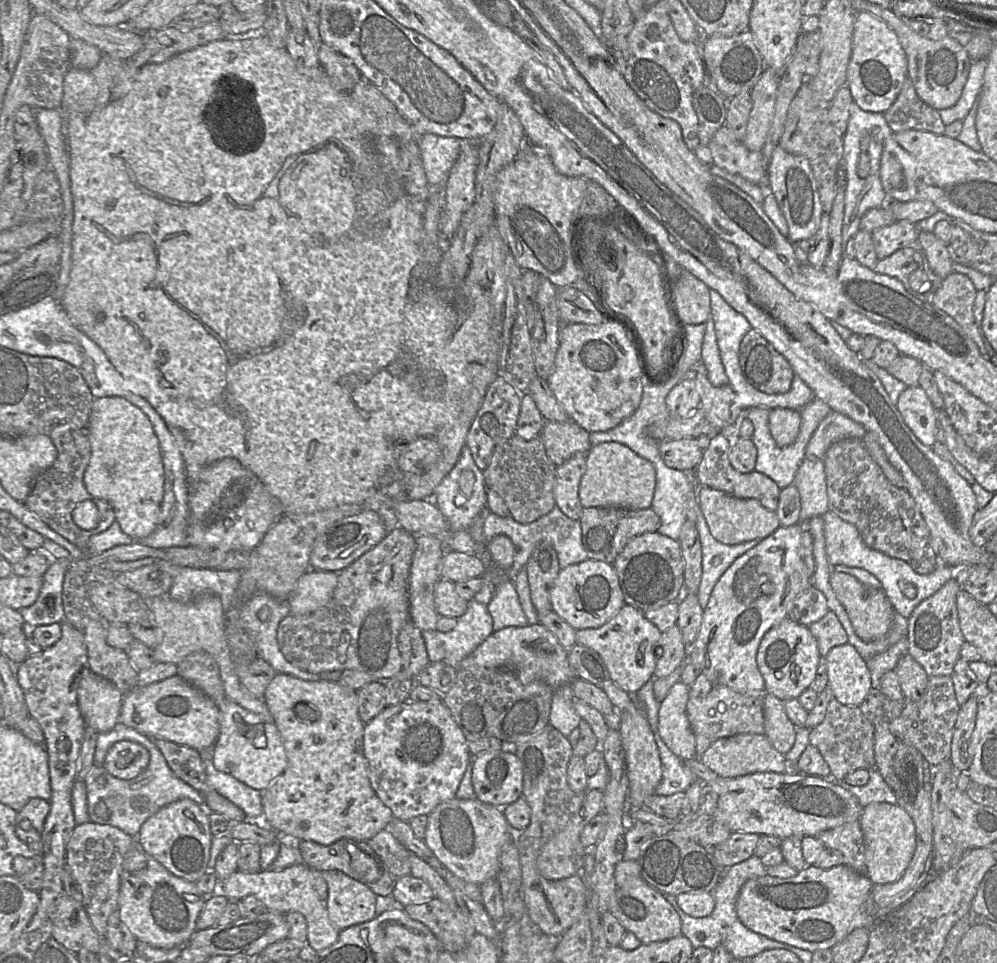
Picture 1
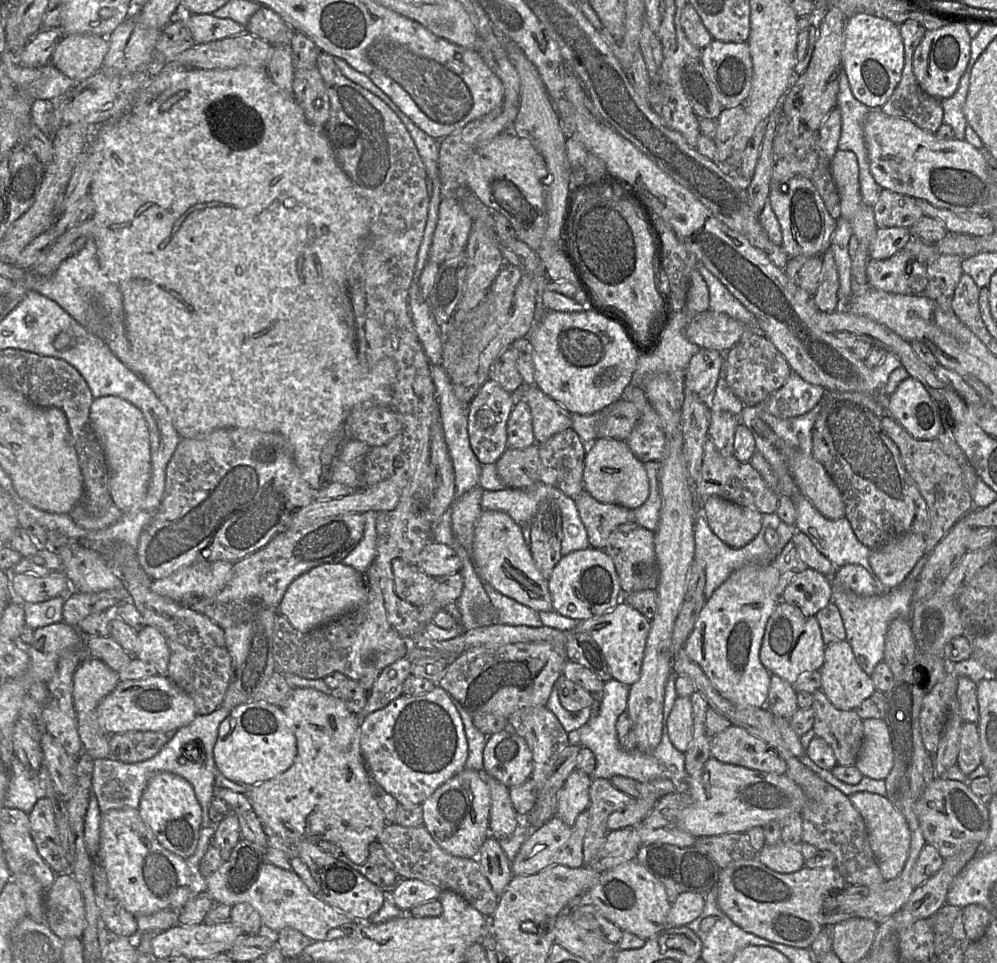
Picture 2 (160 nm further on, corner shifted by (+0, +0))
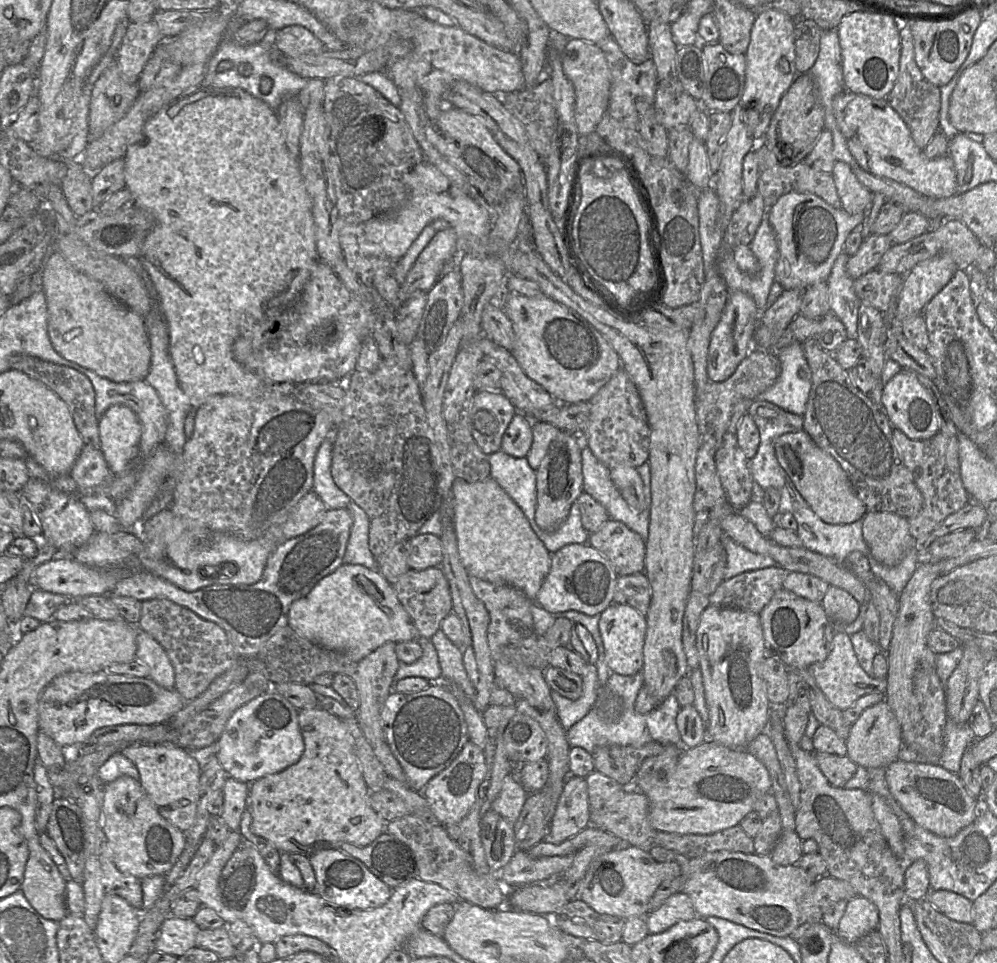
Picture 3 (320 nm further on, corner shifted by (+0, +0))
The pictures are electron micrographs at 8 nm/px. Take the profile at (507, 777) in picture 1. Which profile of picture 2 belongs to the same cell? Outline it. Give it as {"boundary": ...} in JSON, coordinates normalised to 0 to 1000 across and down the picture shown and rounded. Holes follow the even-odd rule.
{"boundary":[[[507,758],[489,764],[484,779],[484,801],[510,818],[525,814],[535,801],[534,781],[529,771]]]}

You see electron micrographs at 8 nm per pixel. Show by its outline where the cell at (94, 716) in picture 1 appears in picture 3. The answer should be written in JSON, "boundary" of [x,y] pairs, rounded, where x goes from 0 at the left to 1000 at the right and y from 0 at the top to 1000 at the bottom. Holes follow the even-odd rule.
{"boundary":[[[137,773],[121,780],[137,798],[139,812],[159,845],[183,864],[195,855],[202,799],[199,790],[175,773]]]}

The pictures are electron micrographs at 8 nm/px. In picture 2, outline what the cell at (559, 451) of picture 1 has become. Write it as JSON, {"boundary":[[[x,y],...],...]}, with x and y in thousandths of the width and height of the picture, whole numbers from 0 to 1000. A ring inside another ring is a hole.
{"boundary":[[[525,400],[521,410],[532,424],[538,460],[546,460],[557,451],[573,444],[573,430],[538,400]]]}

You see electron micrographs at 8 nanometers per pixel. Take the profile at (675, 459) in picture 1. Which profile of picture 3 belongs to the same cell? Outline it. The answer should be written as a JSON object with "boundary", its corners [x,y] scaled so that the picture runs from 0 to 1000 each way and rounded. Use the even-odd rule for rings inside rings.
{"boundary":[[[622,382],[620,385],[618,385],[614,391],[610,395],[610,397],[602,403],[602,405],[591,415],[592,418],[592,431],[591,431],[591,437],[590,442],[585,451],[581,451],[579,454],[584,456],[584,459],[586,457],[586,461],[588,464],[590,464],[595,472],[601,478],[605,483],[607,483],[609,486],[616,485],[618,483],[624,482],[632,485],[639,486],[646,481],[649,481],[651,478],[651,464],[652,464],[652,444],[650,441],[647,425],[644,418],[644,415],[642,413],[642,410],[633,396],[632,391],[628,387],[628,385],[625,382]]]}

